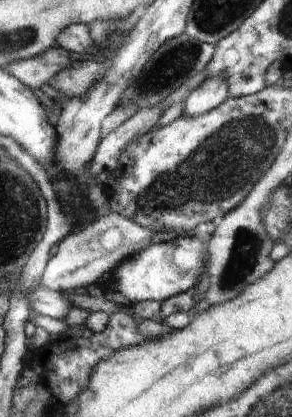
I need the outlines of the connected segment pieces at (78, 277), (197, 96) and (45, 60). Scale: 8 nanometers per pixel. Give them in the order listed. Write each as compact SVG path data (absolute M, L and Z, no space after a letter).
M111 211L88 226L71 232L58 244L58 252L45 265L39 286L60 293L86 291L104 274L113 272L130 254L147 247L155 233L149 227Z
M222 76L205 79L196 90L188 96L184 115L196 117L220 107L229 98L229 87Z
M55 45L50 50L34 56L32 59L25 59L19 63L13 63L8 72L18 81L30 88L39 88L43 84L51 84L54 76L67 67L71 67L72 62L69 54L64 48Z

